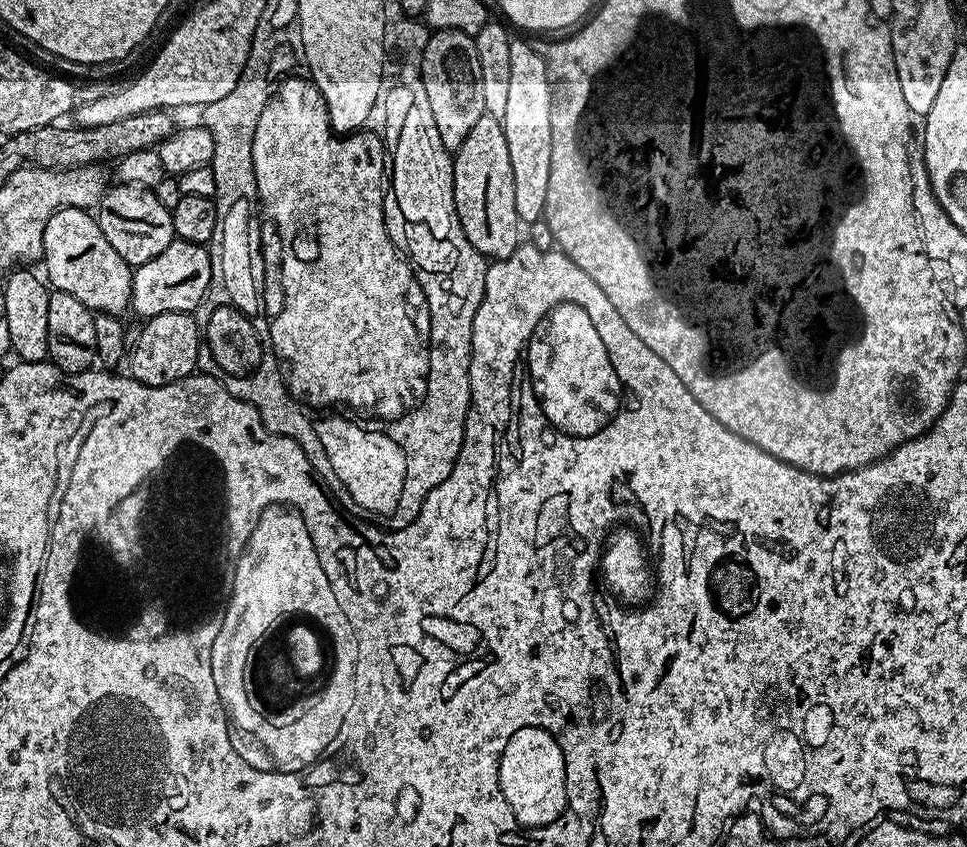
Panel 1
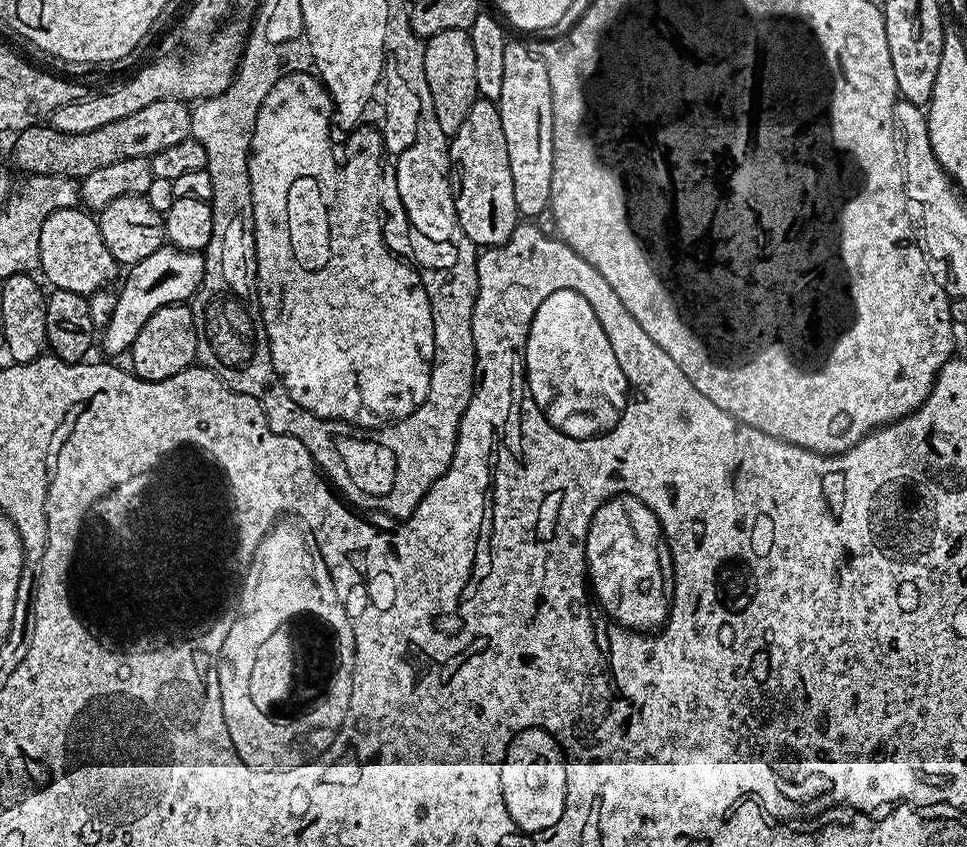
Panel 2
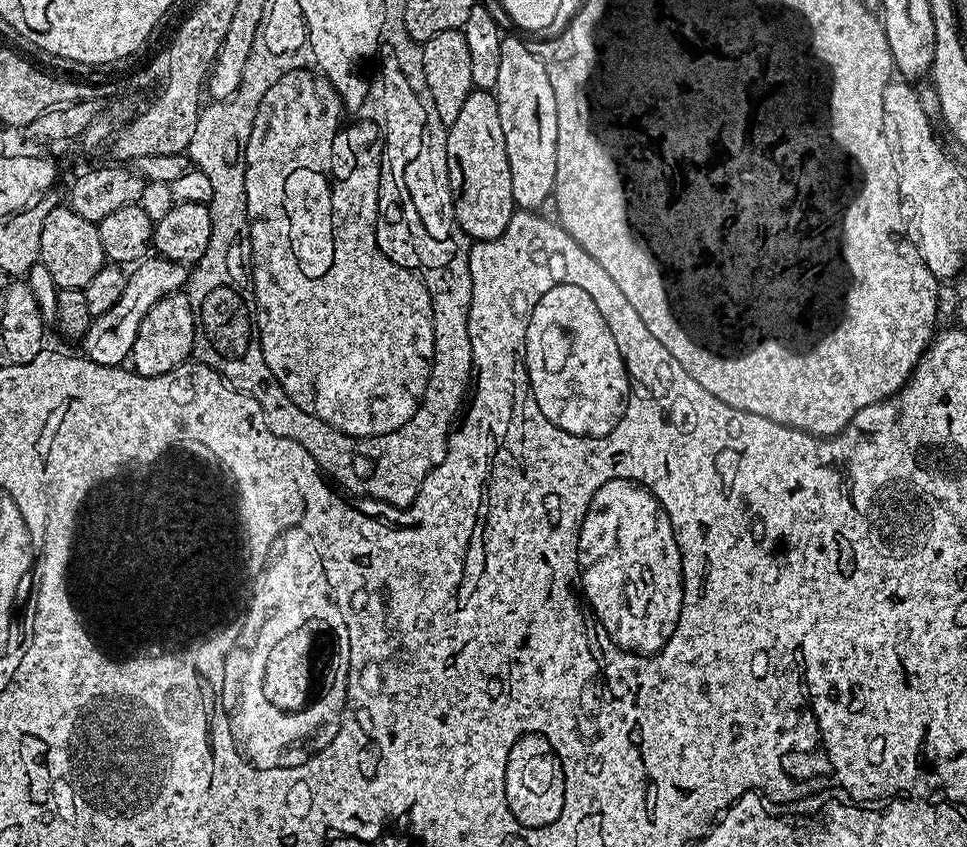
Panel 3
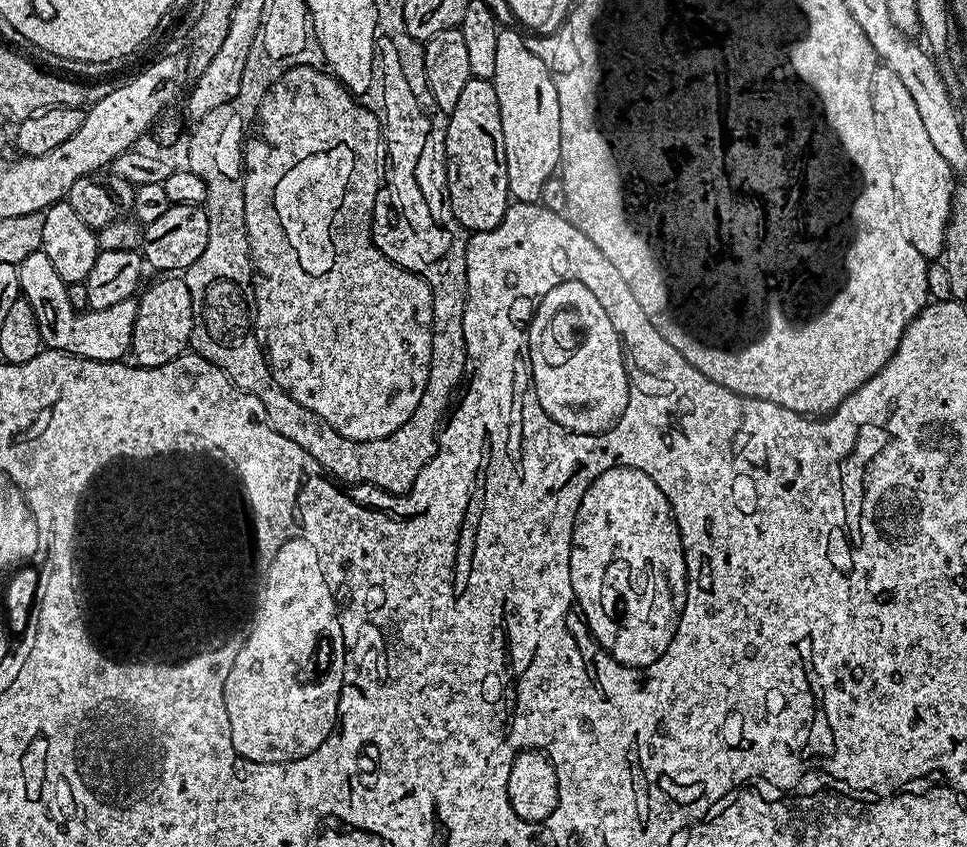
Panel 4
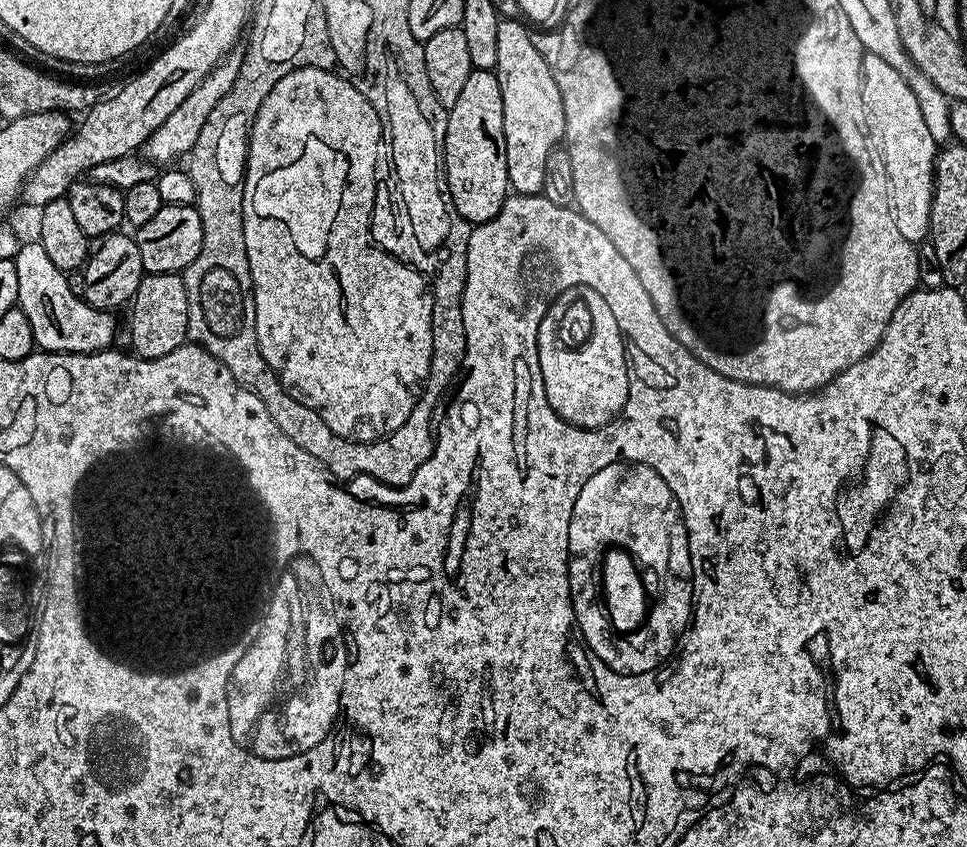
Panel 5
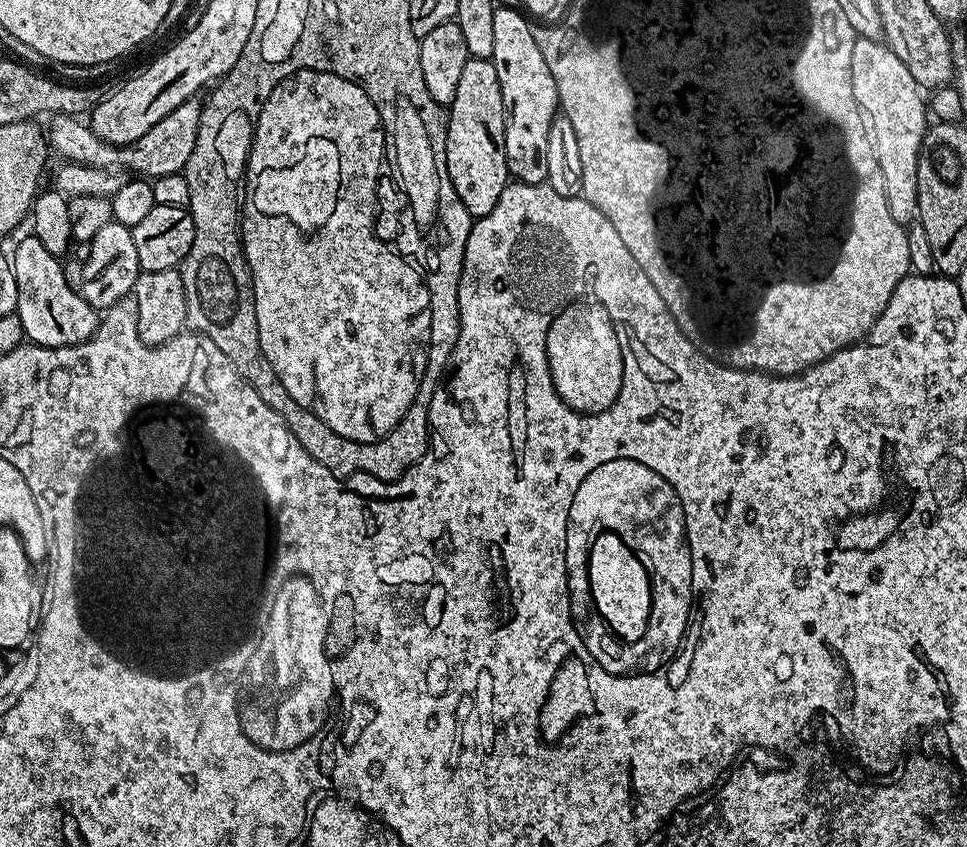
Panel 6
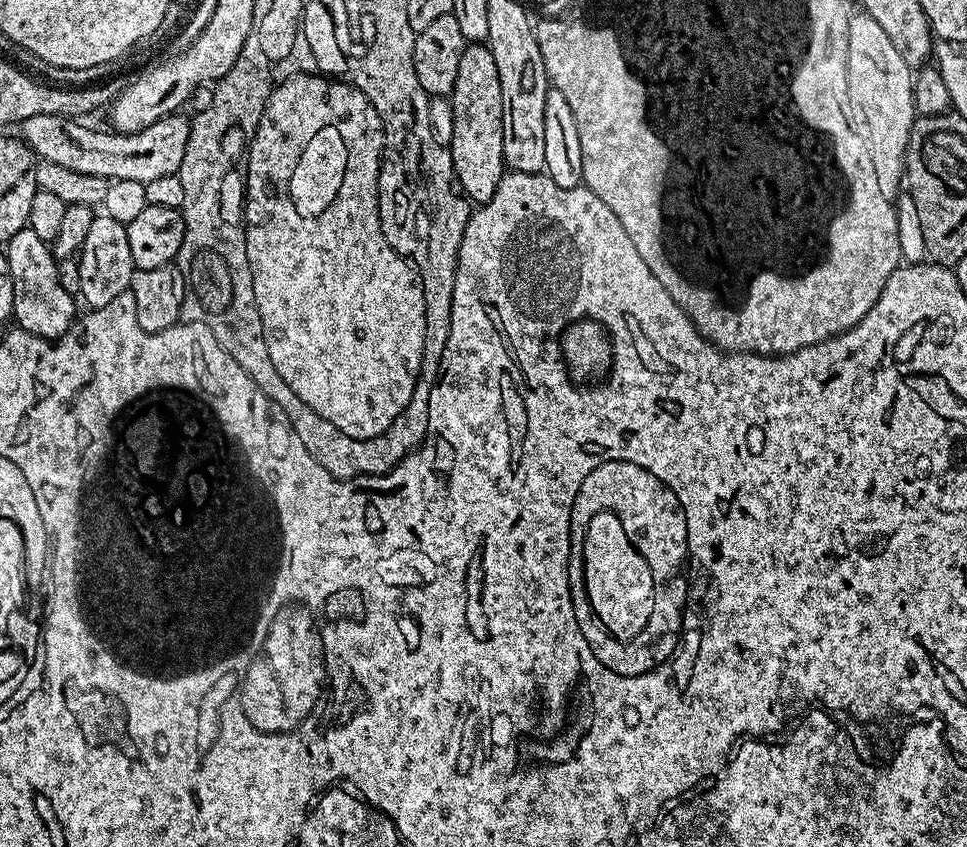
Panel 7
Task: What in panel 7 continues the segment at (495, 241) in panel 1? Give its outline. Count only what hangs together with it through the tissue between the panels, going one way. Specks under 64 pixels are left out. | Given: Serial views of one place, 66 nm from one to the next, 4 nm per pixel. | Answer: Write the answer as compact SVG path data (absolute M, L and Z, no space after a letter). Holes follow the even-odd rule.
M483 44L465 45L458 75L450 93L453 110L453 136L450 143L452 153L452 174L459 191L473 205L485 204L494 198L498 182L506 175L502 154L502 88L498 77L498 66L494 54Z

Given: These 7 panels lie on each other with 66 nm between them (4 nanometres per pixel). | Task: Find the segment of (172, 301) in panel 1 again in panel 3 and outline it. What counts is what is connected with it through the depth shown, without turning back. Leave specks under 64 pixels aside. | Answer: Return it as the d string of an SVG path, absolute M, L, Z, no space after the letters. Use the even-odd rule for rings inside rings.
M163 258L145 259L139 266L133 267L125 282L125 289L114 306L95 317L83 333L87 359L94 364L104 364L107 368L123 365L131 357L132 343L138 334L138 326L144 320L156 301L175 286L180 280L181 265Z

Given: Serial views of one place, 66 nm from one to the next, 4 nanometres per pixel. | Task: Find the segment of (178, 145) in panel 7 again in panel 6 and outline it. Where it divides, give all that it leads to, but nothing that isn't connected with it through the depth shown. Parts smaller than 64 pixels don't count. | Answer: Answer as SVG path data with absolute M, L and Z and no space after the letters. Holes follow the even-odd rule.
M193 98L182 102L178 110L170 110L162 122L152 126L146 134L135 139L134 142L124 145L112 145L97 138L91 127L82 124L76 116L65 116L56 114L51 117L50 126L47 125L46 135L48 137L51 151L62 157L65 161L74 164L102 166L103 168L113 168L115 166L135 175L156 179L162 174L181 173L186 162L189 161L190 154L193 153L194 146L197 145L198 126L200 125L200 114L202 104L199 99Z

